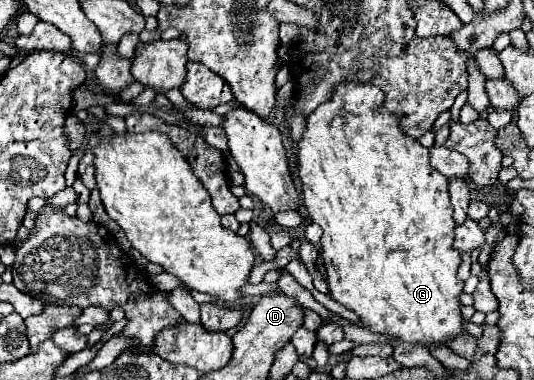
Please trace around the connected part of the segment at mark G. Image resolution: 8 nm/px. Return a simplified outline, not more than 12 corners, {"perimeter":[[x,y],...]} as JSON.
{"perimeter":[[374,84],[298,142],[326,280],[360,326],[462,328],[448,178]]}

